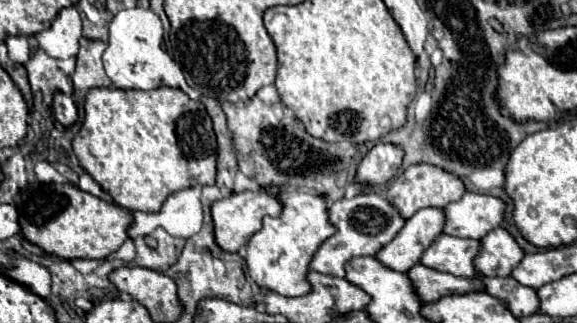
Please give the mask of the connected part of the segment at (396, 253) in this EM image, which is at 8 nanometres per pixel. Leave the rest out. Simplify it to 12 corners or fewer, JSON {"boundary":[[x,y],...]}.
{"boundary":[[423,208],[375,258],[407,272],[441,236],[445,212]]}

